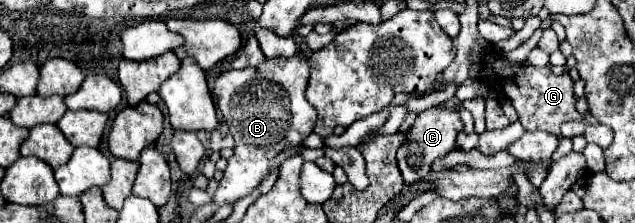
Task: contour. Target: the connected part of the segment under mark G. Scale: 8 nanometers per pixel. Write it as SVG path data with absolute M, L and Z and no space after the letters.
M480 50L478 58L480 78L488 86L500 86L500 94L506 96L520 116L520 124L526 130L546 130L560 136L560 126L570 120L578 120L576 96L574 96L574 80L564 74L554 74L548 66L532 66L528 60L524 62L508 62L502 56L496 56L488 50Z

